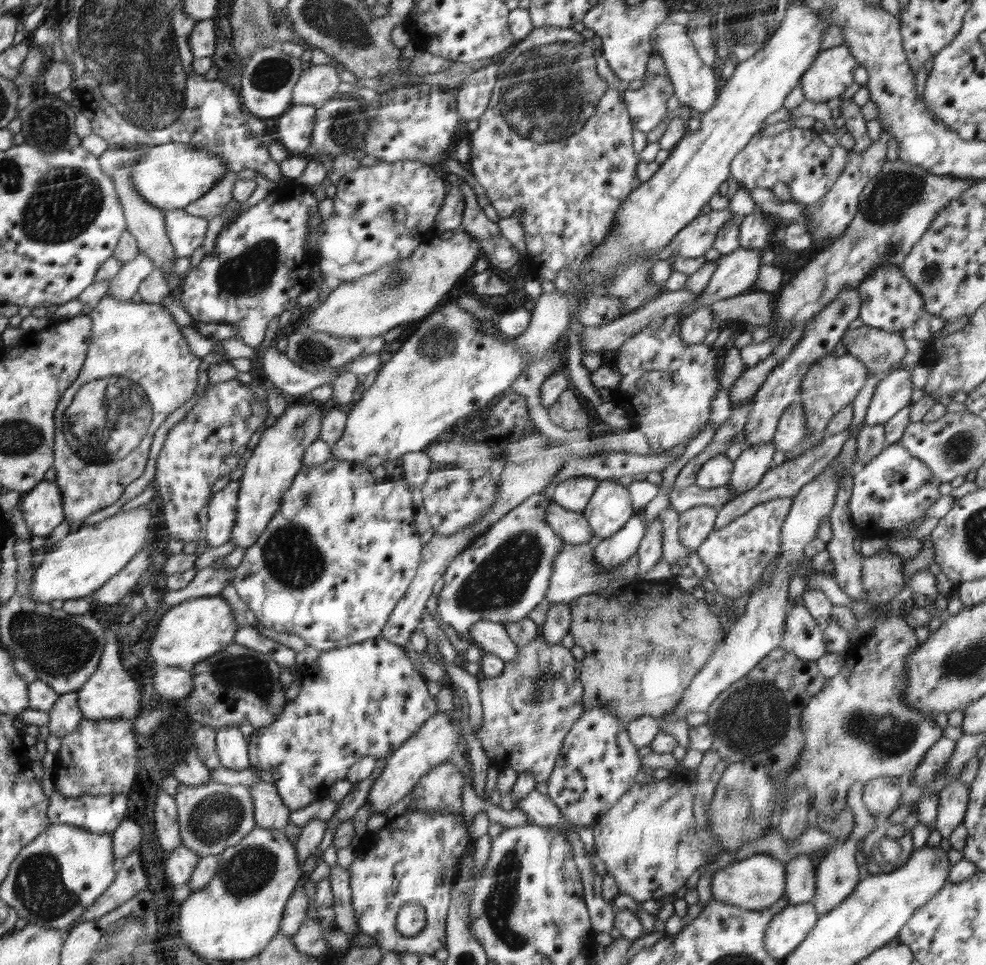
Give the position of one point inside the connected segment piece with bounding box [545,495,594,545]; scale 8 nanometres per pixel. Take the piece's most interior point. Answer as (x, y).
(572, 527)

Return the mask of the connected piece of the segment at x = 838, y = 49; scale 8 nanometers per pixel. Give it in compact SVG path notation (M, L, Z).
M842 43L821 50L800 78L798 86L802 87L806 100L834 102L854 83L854 72L858 67L850 47Z

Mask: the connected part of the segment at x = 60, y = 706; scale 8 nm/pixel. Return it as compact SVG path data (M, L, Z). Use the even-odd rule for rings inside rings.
M77 691L61 694L49 714L49 734L63 737L76 730L83 716L78 708Z

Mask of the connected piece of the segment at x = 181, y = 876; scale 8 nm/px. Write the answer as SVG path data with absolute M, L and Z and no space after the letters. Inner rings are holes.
M184 845L174 847L169 855L165 854L163 862L168 882L176 888L187 884L201 857L196 851L190 850Z

